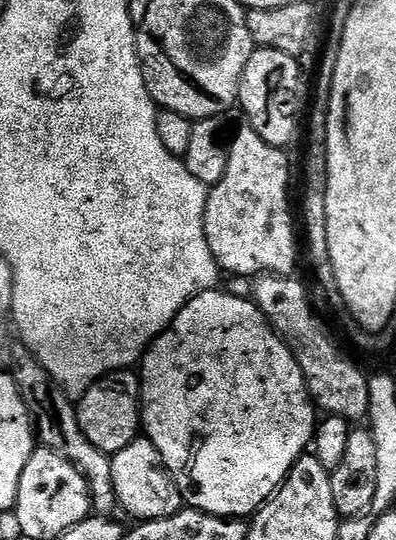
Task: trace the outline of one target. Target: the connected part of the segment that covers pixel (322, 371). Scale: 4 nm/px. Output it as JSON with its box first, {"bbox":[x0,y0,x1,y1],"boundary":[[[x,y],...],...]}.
{"bbox":[253,274,369,422],"boundary":[[[264,274],[254,281],[253,299],[297,358],[312,401],[324,413],[346,416],[352,422],[362,421],[359,419],[364,419],[369,410],[368,373],[363,373],[349,357],[343,356],[342,350],[335,345],[334,338],[327,333],[326,326],[319,321],[306,286],[295,279],[294,275]]]}

